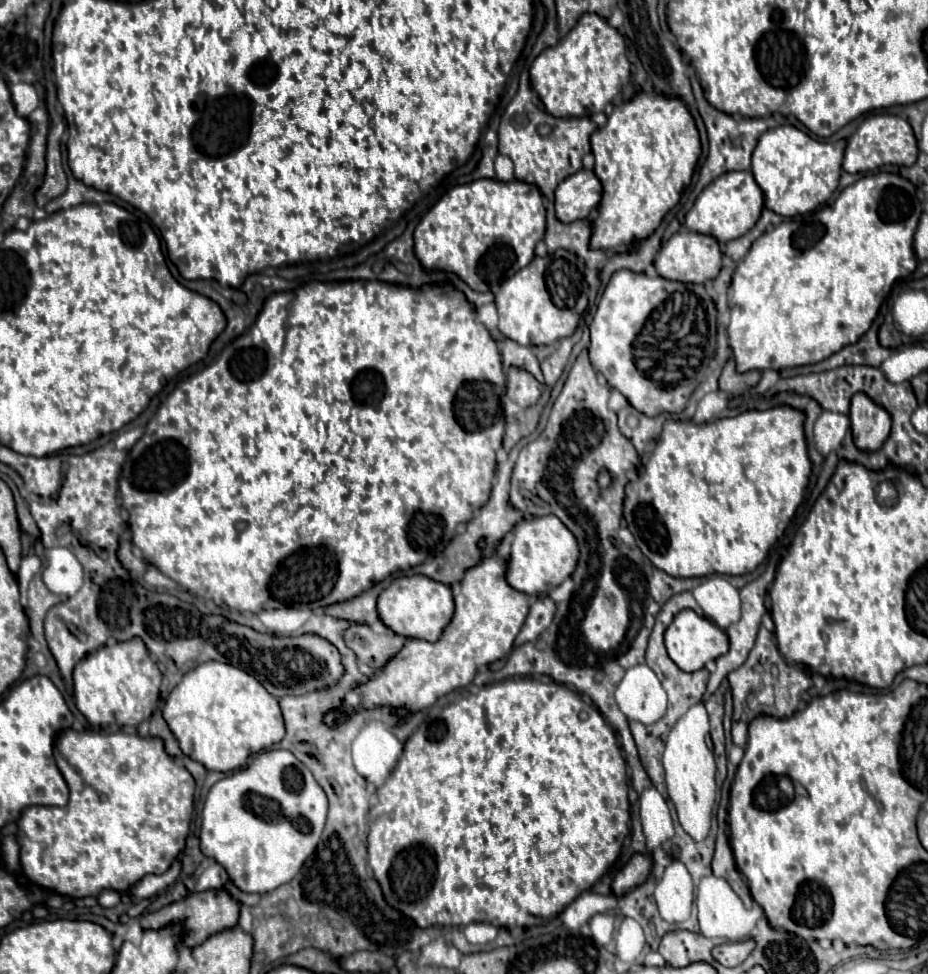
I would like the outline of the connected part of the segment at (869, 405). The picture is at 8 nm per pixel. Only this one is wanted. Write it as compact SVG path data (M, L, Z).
M856 393L850 405L854 443L862 451L878 451L890 435L890 413L878 407L866 393Z

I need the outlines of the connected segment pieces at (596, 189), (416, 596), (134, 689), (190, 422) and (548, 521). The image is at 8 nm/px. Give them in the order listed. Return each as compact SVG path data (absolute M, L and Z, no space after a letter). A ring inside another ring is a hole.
M580 169L578 173L566 177L556 189L556 217L562 223L572 223L586 219L602 199L600 179L588 171Z
M424 575L398 577L388 589L380 593L378 615L398 635L436 641L442 635L446 623L450 623L450 615L454 615L452 591L448 585Z
M128 639L110 647L100 647L74 667L76 707L92 725L138 727L152 715L158 703L160 683L162 673L150 659L142 639Z
M384 281L304 283L292 291L270 295L256 323L226 345L218 361L178 385L146 425L140 443L130 449L128 465L120 473L120 499L128 511L136 549L184 589L202 599L212 599L216 605L226 603L240 613L278 607L328 607L360 595L396 571L406 571L424 563L430 555L442 553L456 527L470 521L474 509L486 503L496 473L496 451L504 437L500 397L506 393L506 373L496 341L474 317L472 303L452 283L422 285L420 289ZM240 521L246 521L248 527L238 529Z
M556 515L524 519L514 527L514 541L508 561L508 583L514 589L530 595L548 595L574 573L578 555L580 551L572 531L566 529L566 525Z

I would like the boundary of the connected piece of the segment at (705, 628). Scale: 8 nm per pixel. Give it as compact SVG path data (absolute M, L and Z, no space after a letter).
M684 609L674 617L674 621L670 623L670 627L668 627L666 635L664 635L664 641L666 641L666 649L668 649L670 659L682 671L688 671L688 673L702 669L710 659L718 659L730 647L730 641L726 639L726 631L720 629L710 619L696 615L692 609Z

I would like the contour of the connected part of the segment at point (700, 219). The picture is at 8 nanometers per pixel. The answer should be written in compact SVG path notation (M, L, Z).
M730 171L714 179L696 199L694 207L686 213L686 227L696 233L712 235L720 243L742 237L760 217L764 195L750 171Z

